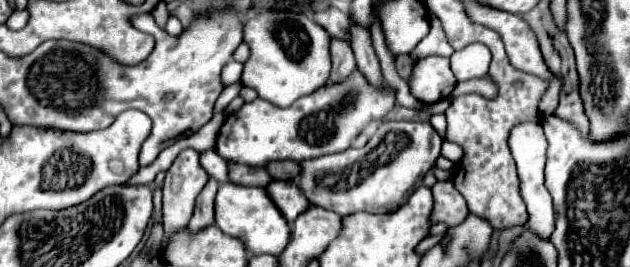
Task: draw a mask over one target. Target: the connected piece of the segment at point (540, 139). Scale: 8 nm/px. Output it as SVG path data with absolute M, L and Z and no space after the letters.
M519 122L509 132L509 148L513 154L513 160L517 164L517 172L521 178L521 196L527 204L527 226L539 236L541 240L547 240L555 228L555 216L553 216L553 204L551 194L547 192L543 184L543 168L545 168L545 152L547 152L547 140L543 136L543 128L539 122Z

